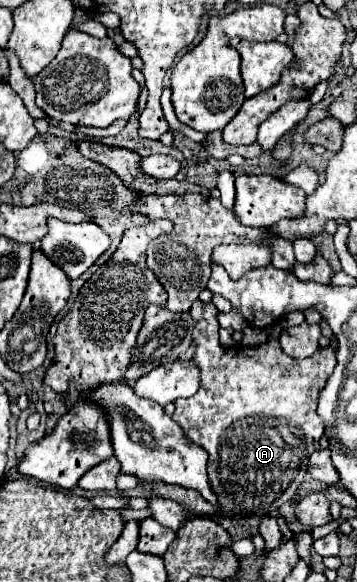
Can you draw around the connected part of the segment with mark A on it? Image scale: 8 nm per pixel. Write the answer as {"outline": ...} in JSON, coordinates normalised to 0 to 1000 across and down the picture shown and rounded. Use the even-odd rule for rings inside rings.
{"outline":[[[549,515],[532,536],[549,546],[549,570],[538,574],[549,591],[543,619],[566,636],[566,653],[560,653],[560,670],[538,684],[493,687],[493,704],[482,718],[510,732],[510,739],[543,763],[577,770],[577,777],[588,780],[583,818],[616,859],[616,873],[583,866],[555,845],[538,842],[471,838],[471,832],[426,832],[420,838],[459,856],[482,856],[515,866],[515,873],[527,873],[538,883],[594,880],[594,883],[633,883],[644,890],[700,890],[700,887],[734,890],[745,883],[768,883],[790,866],[818,859],[829,838],[840,835],[852,814],[863,811],[868,780],[896,773],[908,722],[885,711],[885,698],[891,698],[891,677],[913,663],[913,653],[930,643],[930,632],[941,629],[941,601],[930,595],[891,598],[891,605],[880,605],[868,615],[835,619],[796,608],[779,584],[762,581],[723,598],[672,598],[667,605],[655,601],[650,608],[650,601],[622,598],[611,588],[605,526],[566,522],[560,515]],[[796,722],[807,725],[807,735],[779,735],[779,729],[762,729]]]}

